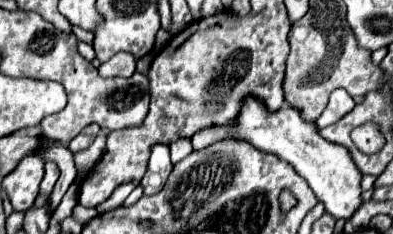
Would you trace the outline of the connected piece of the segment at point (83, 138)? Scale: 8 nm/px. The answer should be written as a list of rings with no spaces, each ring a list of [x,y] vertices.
[[[98,125],[86,127],[82,133],[78,133],[78,137],[74,137],[74,139],[68,143],[68,149],[70,149],[72,153],[78,153],[78,151],[82,151],[82,149],[90,147],[90,143],[92,143],[92,141],[94,141],[94,137],[98,135],[98,131],[100,131],[100,127],[98,127]]]

